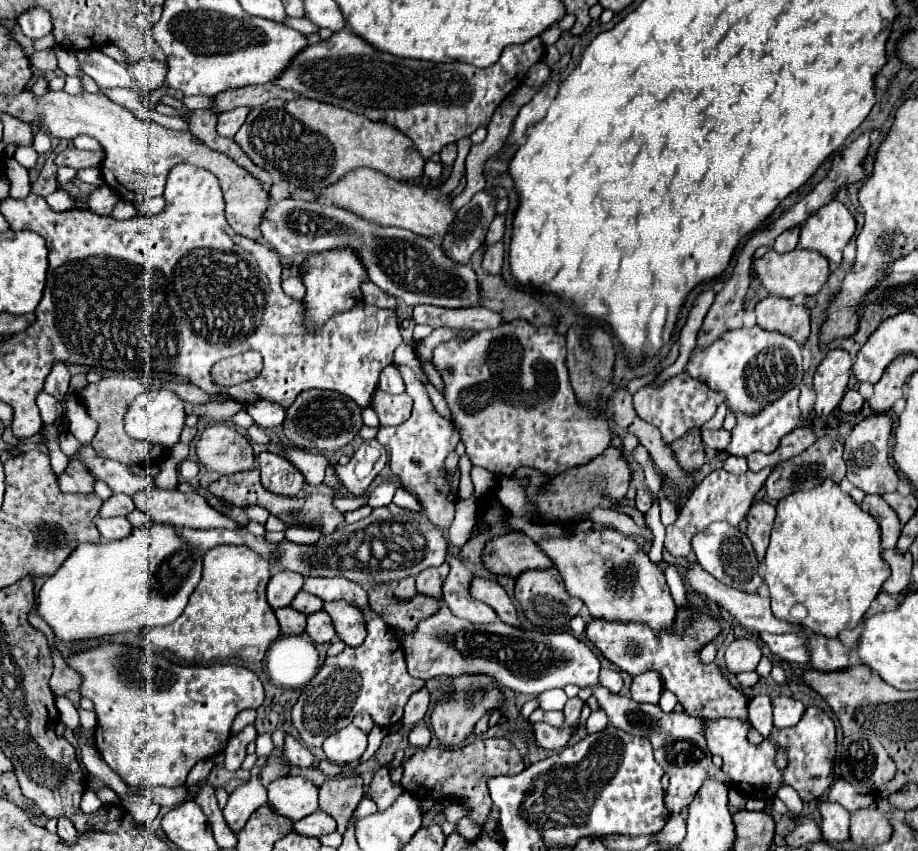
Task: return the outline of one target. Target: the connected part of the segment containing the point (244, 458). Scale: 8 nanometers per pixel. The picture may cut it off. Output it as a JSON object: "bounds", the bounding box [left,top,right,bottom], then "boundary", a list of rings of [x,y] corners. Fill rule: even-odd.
{"bounds":[197,423,255,475],"boundary":[[[225,423],[209,425],[197,441],[199,461],[221,475],[253,469],[255,455],[247,437]]]}

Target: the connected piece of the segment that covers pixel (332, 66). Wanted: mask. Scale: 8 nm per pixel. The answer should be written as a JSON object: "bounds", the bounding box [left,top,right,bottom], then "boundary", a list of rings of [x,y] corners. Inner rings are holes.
{"bounds":[273,27,543,159],"boundary":[[[345,27],[331,39],[321,41],[319,45],[309,45],[279,81],[273,83],[303,97],[361,113],[371,121],[389,123],[405,133],[423,157],[429,159],[445,145],[473,135],[479,127],[487,127],[493,111],[525,81],[529,67],[543,57],[543,51],[543,41],[535,37],[525,45],[505,47],[493,67],[477,69],[457,61],[433,63],[397,57],[375,49]],[[509,73],[513,73],[513,77],[509,77]]]}

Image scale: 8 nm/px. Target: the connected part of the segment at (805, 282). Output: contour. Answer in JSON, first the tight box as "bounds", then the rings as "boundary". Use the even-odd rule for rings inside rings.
{"bounds":[753,249,829,299],"boundary":[[[793,249],[789,253],[777,253],[777,251],[769,251],[763,257],[753,261],[753,271],[759,279],[759,283],[771,293],[771,295],[779,295],[785,299],[791,297],[809,297],[815,295],[827,281],[829,277],[829,261],[825,261],[825,257],[821,257],[821,253],[815,251],[805,251],[805,249]]]}

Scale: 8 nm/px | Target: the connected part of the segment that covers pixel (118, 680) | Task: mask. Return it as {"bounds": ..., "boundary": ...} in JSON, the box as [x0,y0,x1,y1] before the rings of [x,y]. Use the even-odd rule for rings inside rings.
{"bounds":[65,641,263,787],"boundary":[[[113,641],[65,657],[83,681],[79,693],[95,703],[95,747],[103,761],[129,785],[181,787],[199,759],[221,753],[231,723],[243,709],[263,703],[259,677],[237,663],[183,667],[155,651]]]}

